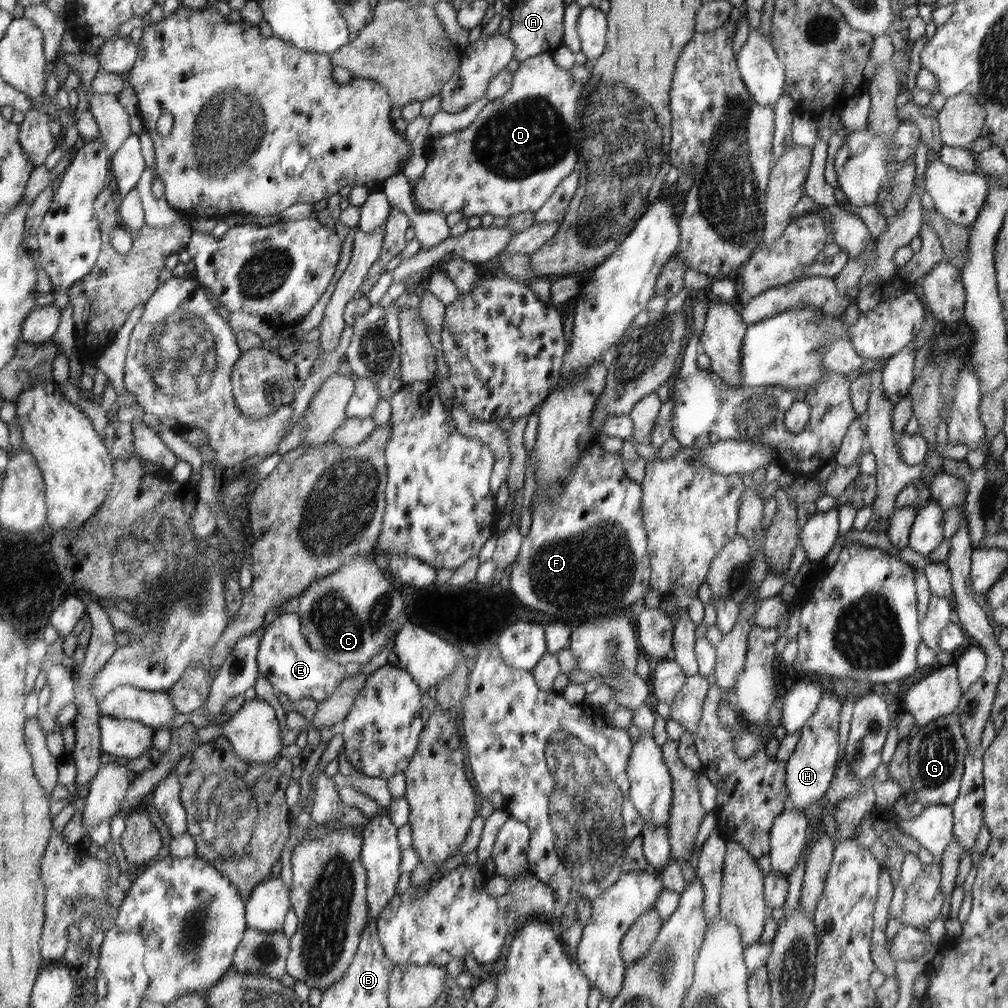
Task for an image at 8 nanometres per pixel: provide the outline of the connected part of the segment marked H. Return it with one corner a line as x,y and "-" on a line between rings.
828,683
818,703
816,712
801,728
800,740
793,755
786,760
786,788
790,802
789,806
803,811
810,804
820,800
827,794
833,780
840,743
838,742
838,718
840,716
840,688

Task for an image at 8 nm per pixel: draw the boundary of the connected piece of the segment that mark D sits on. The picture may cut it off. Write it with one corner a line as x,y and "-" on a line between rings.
550,53
522,61
513,74
510,90
502,98
488,101
468,128
426,139
427,166
422,177
412,185
412,199
416,207
422,211
440,211
445,215
462,212
466,218
483,214
506,218
519,212
539,211
555,195
559,184
578,167
582,143
586,141
578,120
584,87
580,81
574,82
572,70
558,67

